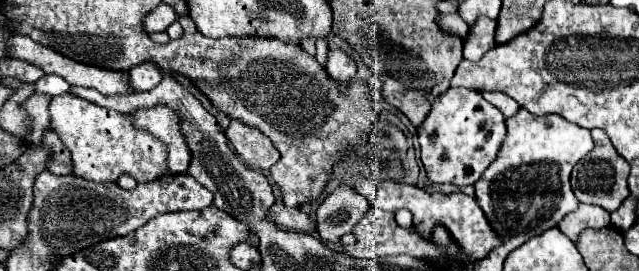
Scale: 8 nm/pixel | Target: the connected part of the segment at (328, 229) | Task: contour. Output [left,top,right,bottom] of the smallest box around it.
[317,186,371,244]

